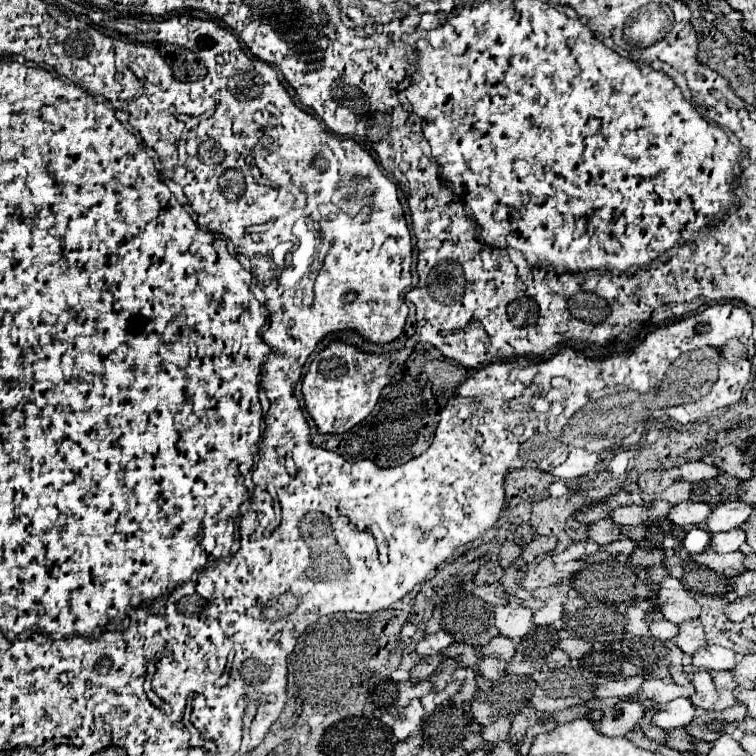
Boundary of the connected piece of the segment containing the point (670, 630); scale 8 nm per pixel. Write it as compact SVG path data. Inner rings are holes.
M658 620L658 624L652 624L652 634L654 636L668 636L668 634L676 636L678 634L678 626L668 622L668 620Z

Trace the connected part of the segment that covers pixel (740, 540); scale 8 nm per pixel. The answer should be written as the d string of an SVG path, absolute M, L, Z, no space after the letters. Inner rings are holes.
M736 528L736 530L714 534L710 540L710 548L714 552L728 554L728 552L736 552L744 542L746 542L746 532L742 528Z

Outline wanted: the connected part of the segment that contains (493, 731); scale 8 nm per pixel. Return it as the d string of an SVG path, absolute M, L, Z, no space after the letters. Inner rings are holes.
M500 718L496 720L494 724L490 726L484 726L482 728L482 736L486 742L500 742L500 740L506 740L508 734L510 734L510 720L508 718Z

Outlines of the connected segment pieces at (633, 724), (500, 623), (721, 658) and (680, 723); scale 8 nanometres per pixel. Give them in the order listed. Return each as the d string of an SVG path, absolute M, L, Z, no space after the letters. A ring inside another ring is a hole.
M624 700L616 706L604 710L602 720L598 722L598 730L606 736L626 736L634 728L638 728L638 722L644 718L646 708L640 702Z
M506 602L494 606L494 626L502 636L508 638L522 638L530 632L534 626L532 622L532 610L518 604L518 602Z
M706 646L694 654L692 662L702 670L734 670L740 658L740 654L724 646Z
M676 698L654 714L654 724L664 730L672 730L688 726L690 720L694 718L696 718L696 706L688 698Z

